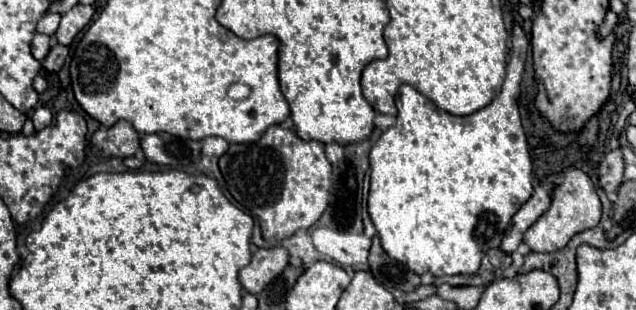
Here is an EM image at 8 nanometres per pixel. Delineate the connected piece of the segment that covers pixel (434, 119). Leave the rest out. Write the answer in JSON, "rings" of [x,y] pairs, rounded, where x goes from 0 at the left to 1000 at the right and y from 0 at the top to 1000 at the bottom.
{"rings":[[[810,84],[807,181],[797,206],[797,245],[788,303],[772,335],[737,374],[712,374],[687,348],[671,310],[659,303],[643,271],[631,271],[627,284],[621,316],[624,394],[599,432],[580,497],[580,697],[596,748],[602,806],[659,890],[671,877],[681,890],[747,884],[756,858],[756,832],[766,819],[766,806],[788,787],[803,703],[838,626],[835,503],[813,335],[825,181],[829,123],[822,97]]]}

